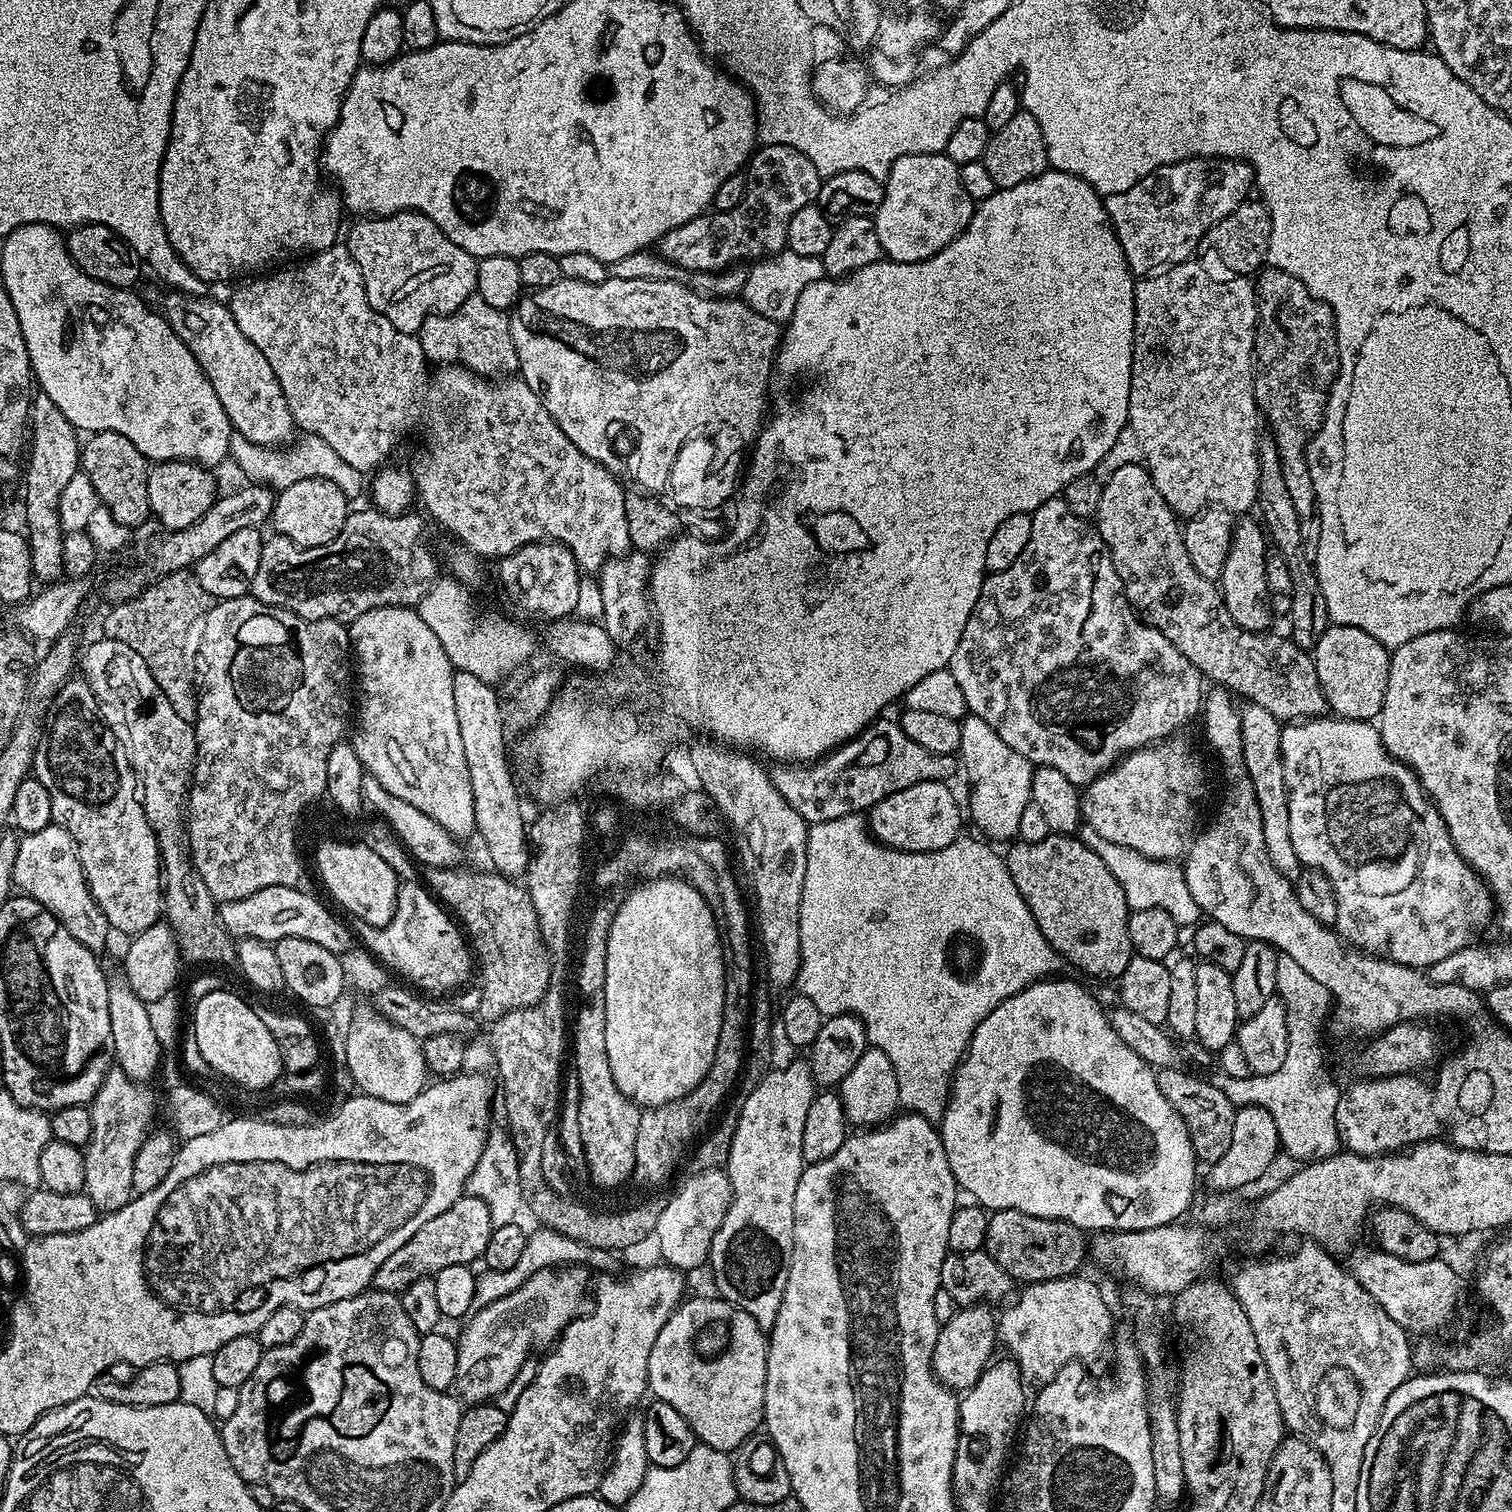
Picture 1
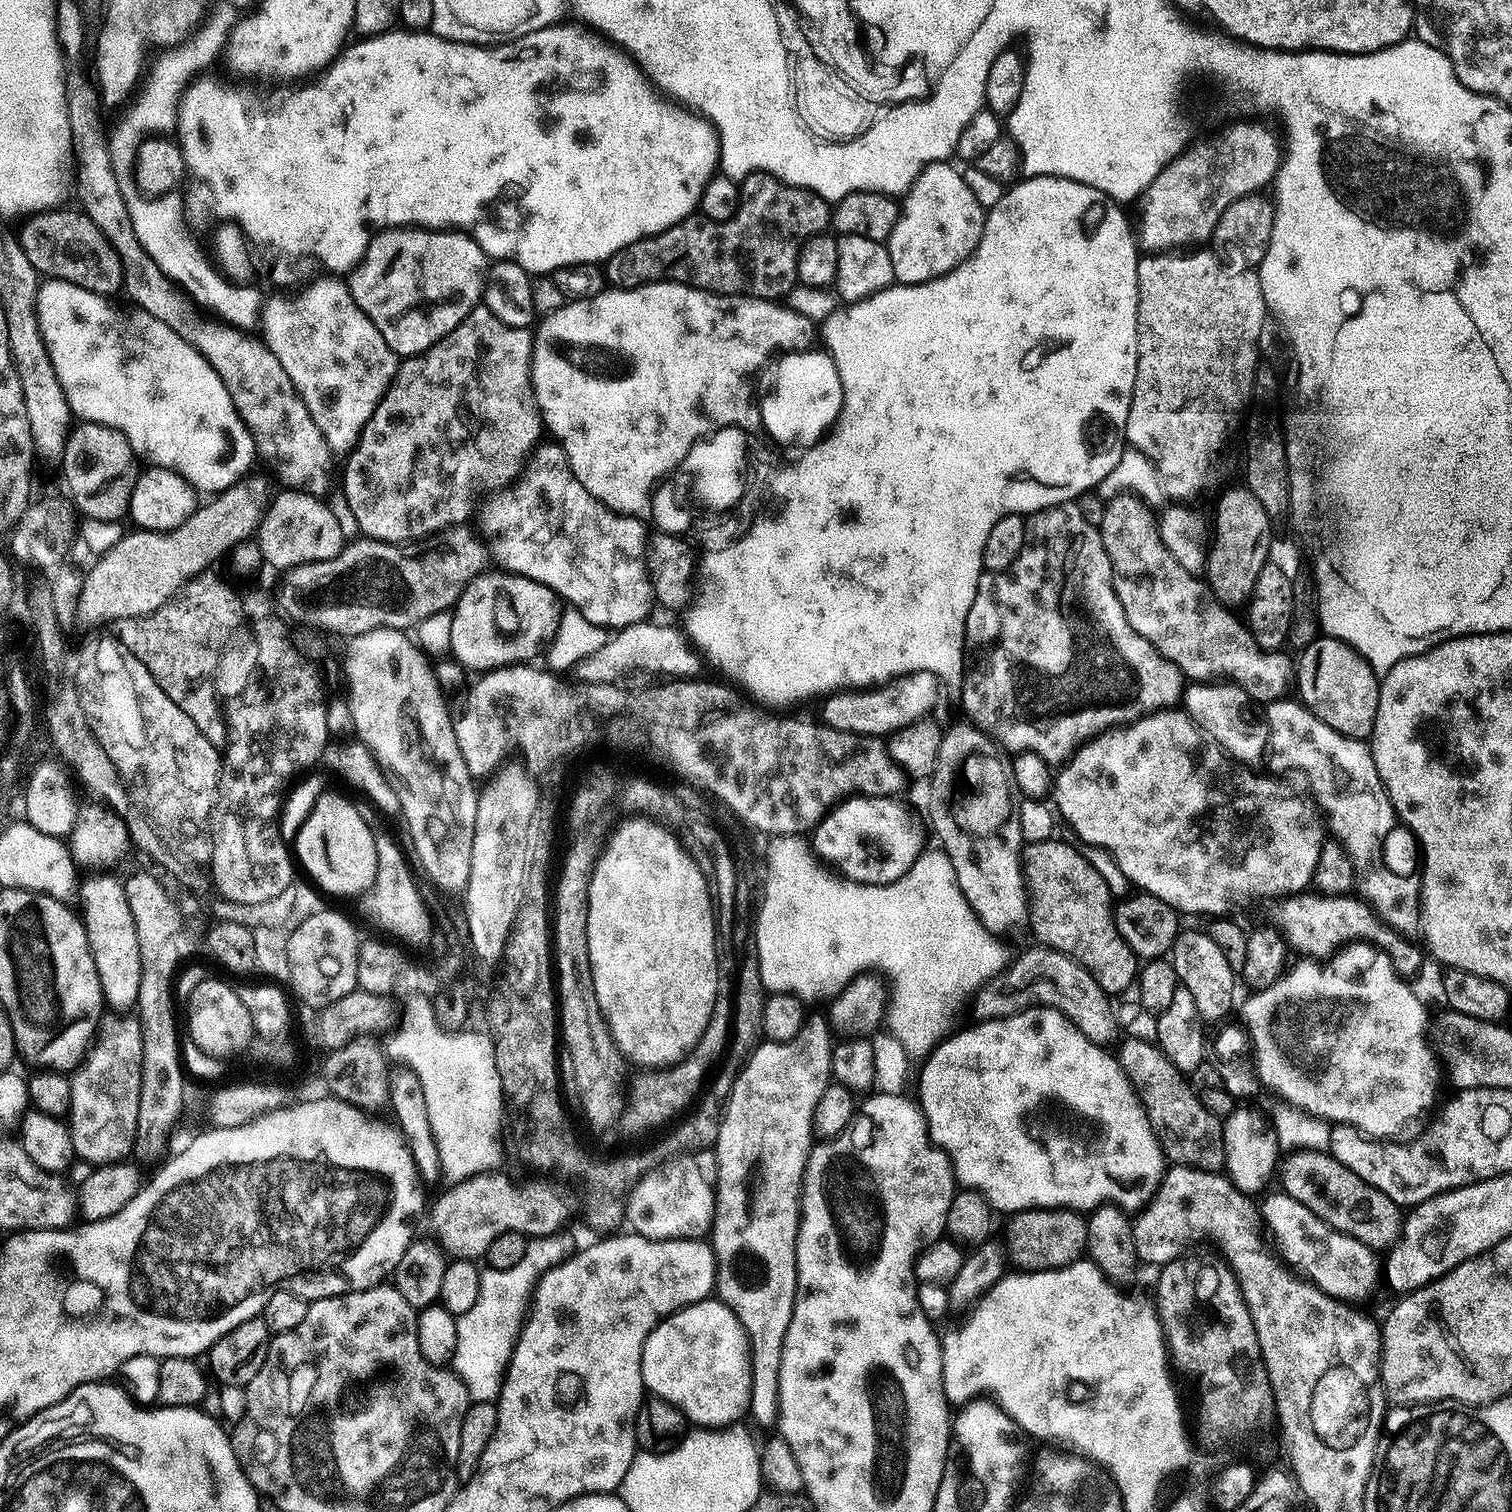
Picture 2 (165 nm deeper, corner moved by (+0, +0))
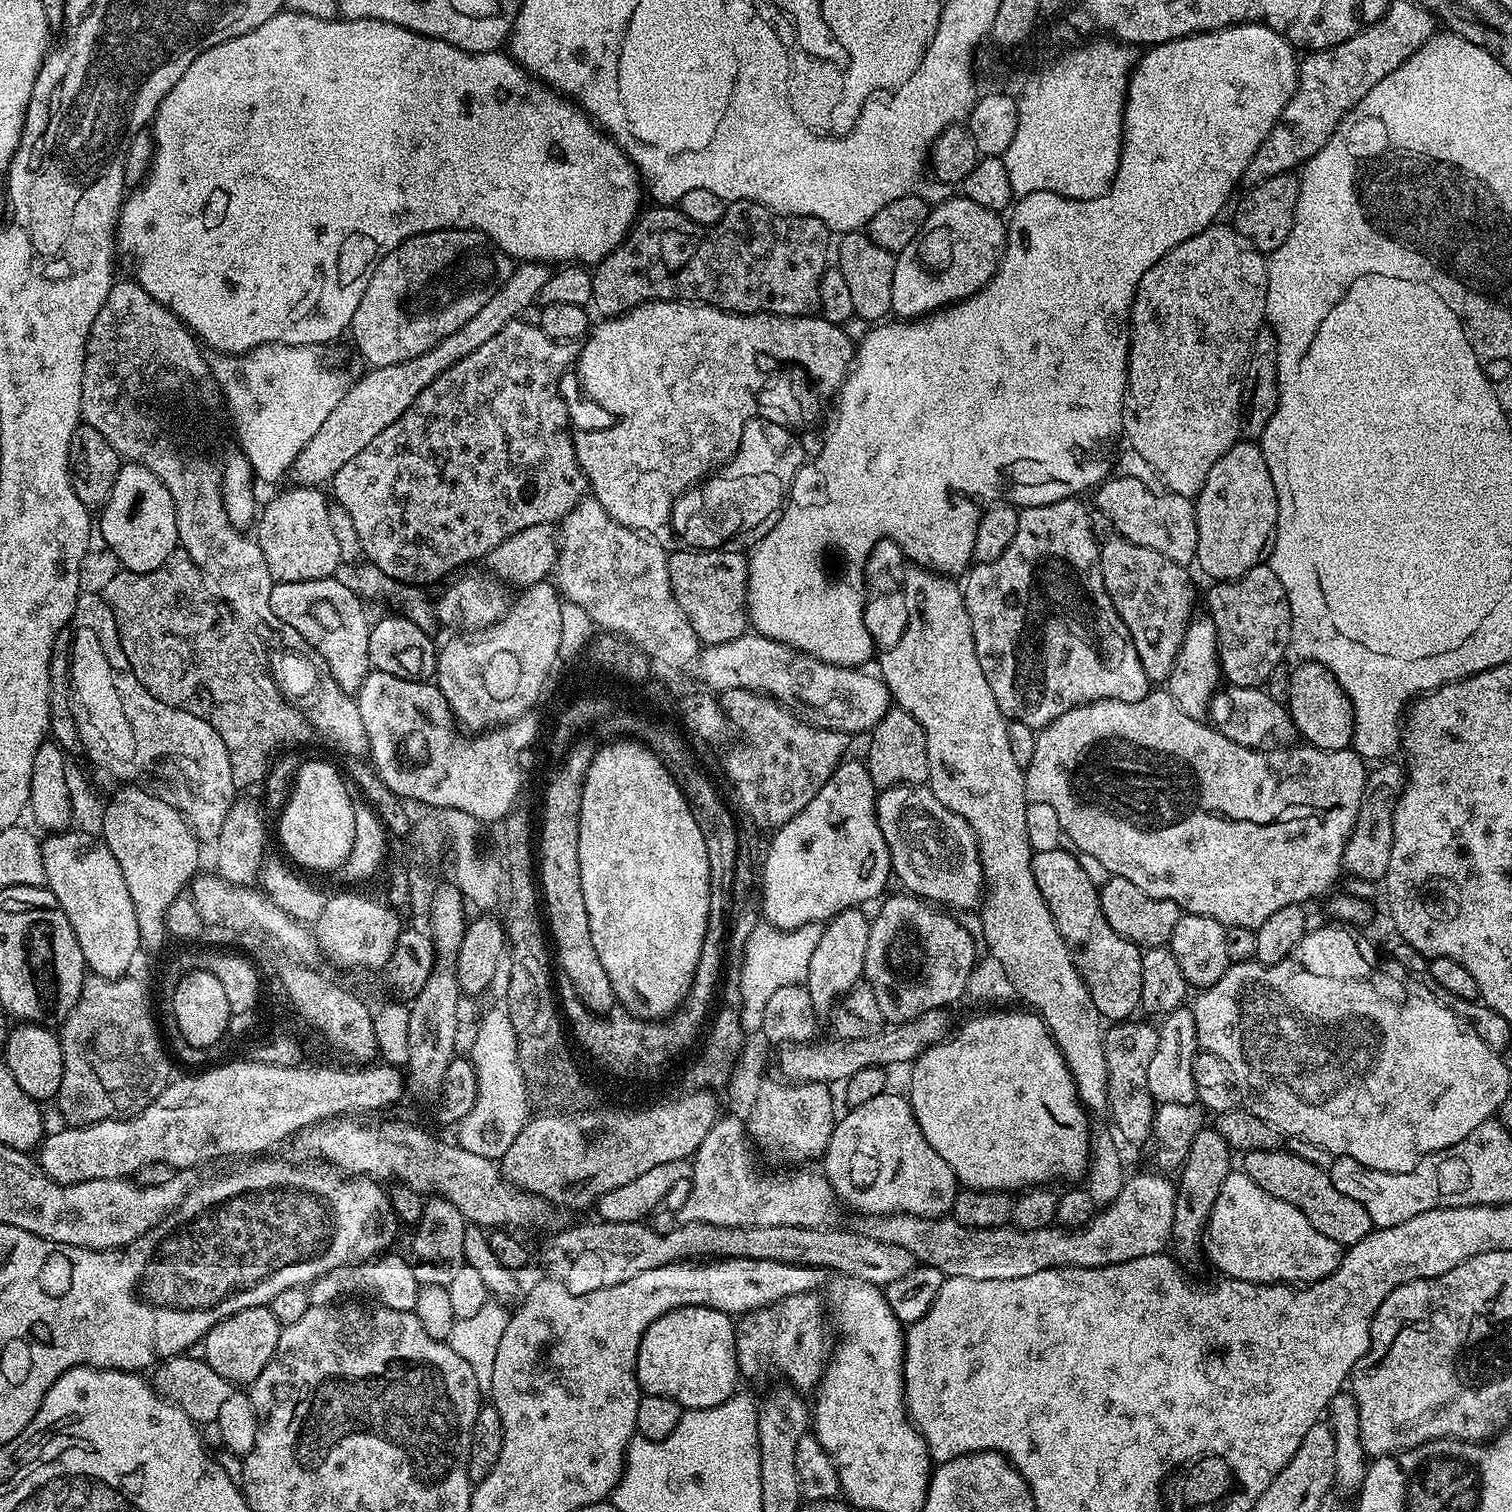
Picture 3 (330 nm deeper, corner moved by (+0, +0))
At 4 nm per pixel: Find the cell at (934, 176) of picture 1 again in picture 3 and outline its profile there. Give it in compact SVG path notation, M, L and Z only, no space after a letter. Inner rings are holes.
M962 194L942 201L937 208L935 205L914 242L896 256L892 312L907 322L974 295L998 270L1007 241L1008 229L1001 213L986 210Z

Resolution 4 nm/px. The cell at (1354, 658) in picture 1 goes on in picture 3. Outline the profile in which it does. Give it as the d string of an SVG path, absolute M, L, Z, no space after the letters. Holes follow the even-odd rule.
M1309 660L1297 663L1291 669L1290 696L1286 705L1288 713L1292 715L1292 721L1297 733L1305 736L1307 743L1313 748L1330 750L1342 750L1352 748L1352 735L1354 734L1354 714L1352 703L1342 686L1326 670L1326 666L1315 664Z

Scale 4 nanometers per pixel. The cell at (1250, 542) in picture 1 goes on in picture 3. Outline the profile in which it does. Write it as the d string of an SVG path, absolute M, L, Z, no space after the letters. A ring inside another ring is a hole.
M1244 438L1230 446L1210 466L1210 474L1206 474L1206 482L1194 503L1198 522L1195 563L1200 564L1209 581L1237 580L1271 553L1276 541L1278 498L1259 443Z

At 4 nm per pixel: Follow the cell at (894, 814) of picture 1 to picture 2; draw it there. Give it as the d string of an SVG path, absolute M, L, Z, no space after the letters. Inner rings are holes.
M850 796L824 815L810 836L815 855L825 865L833 864L845 880L859 884L893 884L922 851L920 830L912 816L899 804L899 799L886 796Z

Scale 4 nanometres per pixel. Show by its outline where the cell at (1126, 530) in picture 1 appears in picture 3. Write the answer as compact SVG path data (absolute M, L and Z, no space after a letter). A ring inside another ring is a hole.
M1119 534L1111 536L1111 538L1103 541L1103 543L1100 544L1100 569L1102 570L1104 585L1110 594L1110 602L1114 602L1114 610L1118 610L1118 614L1122 618L1122 622L1126 622L1126 630L1130 630L1130 638L1134 638L1134 650L1138 650L1138 658L1142 662L1142 670L1146 670L1149 681L1167 681L1170 670L1174 666L1174 658L1182 646L1184 635L1186 634L1186 630L1188 629L1189 624L1191 624L1192 617L1194 615L1192 603L1194 603L1196 600L1196 588L1194 585L1192 585L1191 578L1188 577L1189 569L1183 564L1175 564L1174 562L1170 562L1170 558L1166 558L1162 554L1158 554L1158 550L1150 550L1146 546L1138 546L1134 542L1124 539L1124 537Z

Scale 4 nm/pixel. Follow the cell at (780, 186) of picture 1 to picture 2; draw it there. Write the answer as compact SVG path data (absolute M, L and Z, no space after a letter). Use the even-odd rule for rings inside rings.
M752 172L739 181L740 205L729 220L711 220L693 214L682 222L662 230L657 236L647 236L622 251L614 253L603 265L605 281L614 288L636 288L640 284L653 284L659 280L672 280L675 284L689 284L707 292L723 296L753 296L759 300L787 297L797 286L800 275L800 253L814 236L827 233L832 222L832 208L816 192L783 184L765 172Z

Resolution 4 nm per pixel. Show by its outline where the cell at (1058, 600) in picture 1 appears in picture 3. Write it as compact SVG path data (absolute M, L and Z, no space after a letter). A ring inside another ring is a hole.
M1071 496L1042 506L1020 508L1018 534L1014 534L1014 542L1010 542L1010 546L1006 546L1006 551L999 558L994 558L994 562L973 563L963 577L965 580L962 580L966 614L970 614L970 626L974 634L974 650L978 650L978 663L982 665L982 674L986 674L990 690L994 690L994 702L998 702L998 710L1002 710L1002 714L1009 721L1017 720L1037 730L1045 728L1050 722L1054 722L1054 718L1066 714L1066 710L1080 704L1093 704L1095 700L1138 702L1146 698L1150 691L1148 675L1146 670L1142 670L1138 650L1134 650L1134 638L1130 638L1126 622L1122 622L1118 610L1114 610L1114 602L1110 602L1110 594L1106 590L1100 569L1100 544L1090 530L1089 505L1084 505L1082 501L1083 499Z

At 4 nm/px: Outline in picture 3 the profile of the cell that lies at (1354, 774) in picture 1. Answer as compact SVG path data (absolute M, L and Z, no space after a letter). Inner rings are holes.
M1221 686L1208 703L1207 719L1213 728L1218 729L1226 738L1238 742L1238 746L1267 749L1272 746L1288 746L1297 735L1292 715L1287 707L1270 698L1263 687Z

